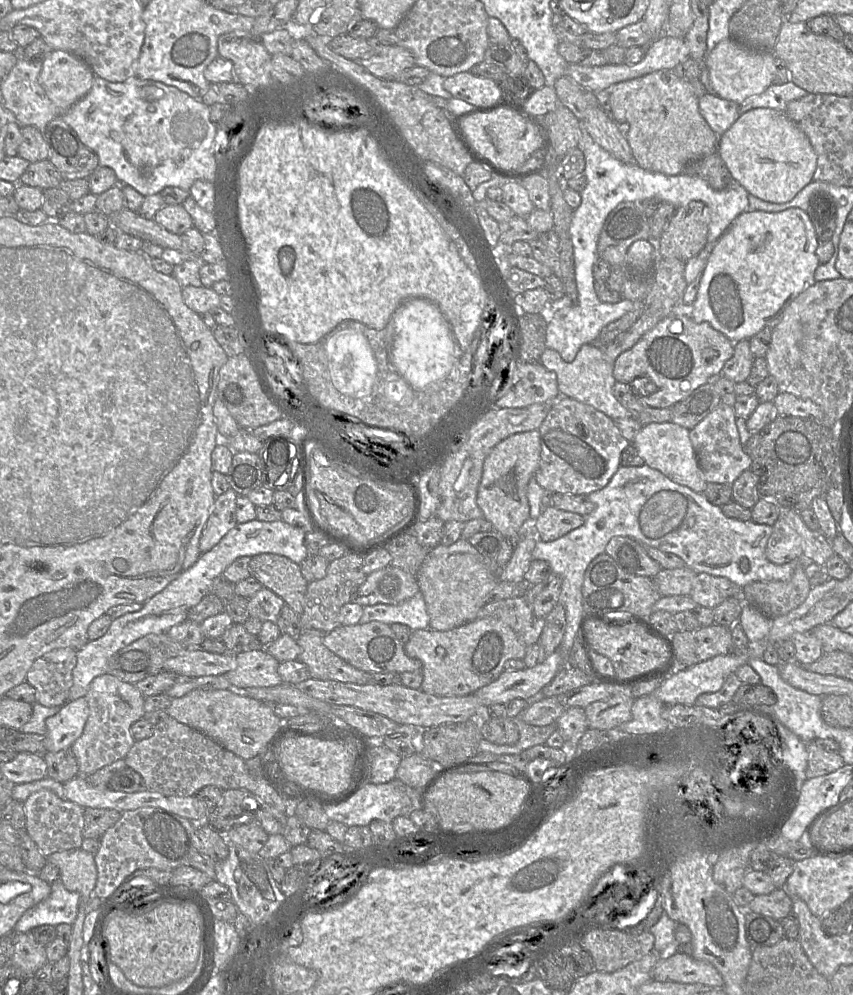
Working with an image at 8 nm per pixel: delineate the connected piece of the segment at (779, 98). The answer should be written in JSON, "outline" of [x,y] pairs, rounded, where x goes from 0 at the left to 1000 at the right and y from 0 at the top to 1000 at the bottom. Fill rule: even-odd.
{"outline":[[[928,81],[917,85],[904,84],[894,93],[877,97],[866,108],[870,116],[886,109],[903,109],[919,112],[926,102],[945,96],[947,92]]]}

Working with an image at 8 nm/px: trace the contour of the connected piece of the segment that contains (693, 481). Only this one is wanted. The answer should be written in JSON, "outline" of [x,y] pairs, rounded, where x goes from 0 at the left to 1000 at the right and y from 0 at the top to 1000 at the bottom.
{"outline":[[[787,423],[754,427],[740,445],[756,466],[777,475],[785,482],[824,495],[830,485],[818,467],[808,439],[808,432]]]}

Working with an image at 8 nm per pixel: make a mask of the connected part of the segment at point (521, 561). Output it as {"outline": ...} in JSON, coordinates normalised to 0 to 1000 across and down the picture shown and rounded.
{"outline":[[[620,521],[608,533],[611,542],[601,554],[594,568],[586,573],[586,583],[610,585],[614,583],[614,577],[624,562],[631,540],[627,538],[626,523]]]}

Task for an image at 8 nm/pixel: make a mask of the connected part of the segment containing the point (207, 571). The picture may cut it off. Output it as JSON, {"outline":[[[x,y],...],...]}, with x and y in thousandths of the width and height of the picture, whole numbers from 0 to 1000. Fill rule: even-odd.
{"outline":[[[299,522],[284,527],[279,526],[253,549],[237,556],[227,568],[169,606],[165,613],[134,622],[120,640],[104,643],[97,651],[90,654],[90,667],[86,672],[86,688],[81,694],[80,705],[100,701],[107,685],[113,680],[128,676],[129,663],[138,654],[174,637],[196,636],[200,630],[219,623],[222,614],[244,596],[247,596],[251,583],[279,561],[320,556],[335,559],[352,567],[361,558],[358,538],[356,533],[342,529],[331,522],[320,525]]]}

